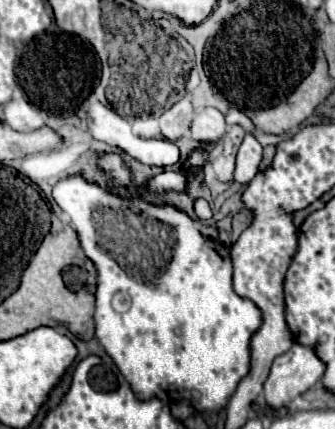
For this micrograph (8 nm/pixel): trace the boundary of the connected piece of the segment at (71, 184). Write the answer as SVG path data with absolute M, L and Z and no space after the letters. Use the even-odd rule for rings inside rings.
M71 175L67 179L61 179L55 187L53 187L53 199L57 201L57 205L61 207L61 211L65 211L71 217L71 227L77 231L79 235L79 243L87 255L87 259L91 259L91 263L95 263L97 269L97 291L95 291L95 335L99 339L99 343L103 345L103 349L107 351L107 355L113 359L113 363L119 367L119 371L123 373L123 377L129 381L129 385L133 387L135 395L139 399L151 399L151 397L159 397L165 403L177 401L177 399L189 399L193 401L193 391L199 393L195 395L193 405L199 411L211 413L213 409L221 409L225 407L225 401L233 395L237 383L249 373L249 339L251 335L259 329L261 325L261 311L255 307L255 303L251 301L243 301L243 297L239 297L233 291L231 285L231 273L233 273L233 265L231 265L231 257L225 255L225 251L221 251L221 245L213 239L207 239L201 235L201 231L197 229L195 221L183 213L181 209L173 207L173 205L151 205L141 197L131 197L131 199L123 199L119 195L109 193L107 189L103 189L97 183L87 181L83 175ZM117 293L127 293L129 295L129 309L127 311L119 311L115 305L115 295Z

